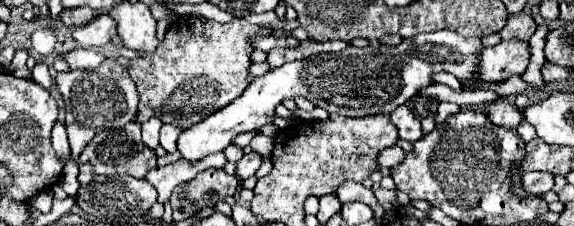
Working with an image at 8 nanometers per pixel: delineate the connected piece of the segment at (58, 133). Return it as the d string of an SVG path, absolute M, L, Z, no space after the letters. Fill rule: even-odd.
M64 123L54 125L54 129L52 129L52 147L54 147L56 155L66 163L66 159L70 155L70 147L68 147L68 137L66 137Z

